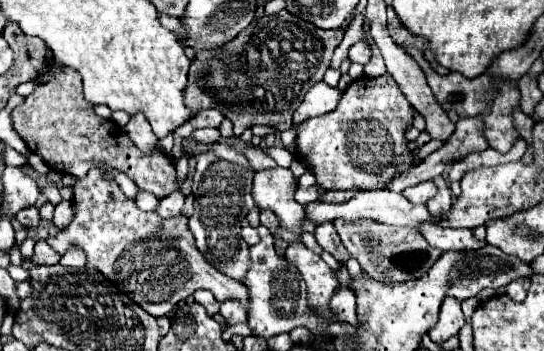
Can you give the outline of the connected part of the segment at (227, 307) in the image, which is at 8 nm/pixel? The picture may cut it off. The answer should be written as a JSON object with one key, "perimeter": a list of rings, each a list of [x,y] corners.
{"perimeter":[[[225,300],[221,304],[221,314],[225,316],[225,320],[229,324],[247,322],[247,312],[243,312],[243,308],[239,308],[239,304],[235,304],[235,300]]]}

